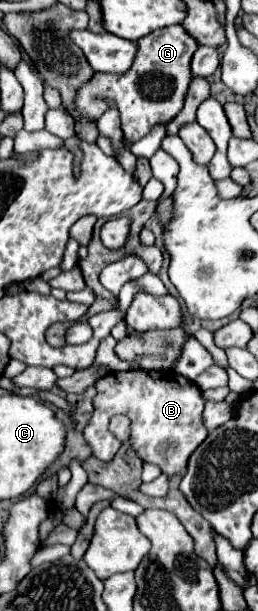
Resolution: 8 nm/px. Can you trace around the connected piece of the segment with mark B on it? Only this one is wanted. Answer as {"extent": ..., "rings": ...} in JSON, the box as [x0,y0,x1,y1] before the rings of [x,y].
{"extent":[82,370,208,476],"rings":[[[126,370],[110,372],[104,380],[96,382],[98,394],[94,396],[94,414],[88,426],[82,430],[92,452],[100,460],[112,460],[116,454],[116,438],[108,430],[108,422],[114,414],[128,414],[132,420],[132,446],[144,462],[158,464],[168,476],[184,474],[184,464],[188,456],[204,442],[208,430],[202,424],[204,400],[200,388],[170,372],[150,372],[150,370]]]}

